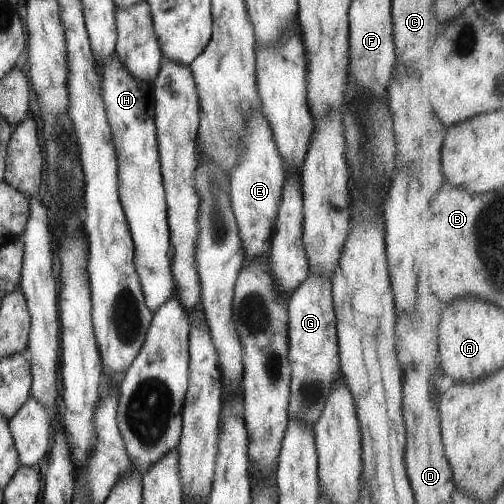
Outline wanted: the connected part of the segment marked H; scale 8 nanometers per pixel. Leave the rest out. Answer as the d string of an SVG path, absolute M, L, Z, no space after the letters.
M116 55L103 58L98 68L101 96L117 165L117 192L121 208L133 241L133 264L141 283L144 303L155 314L174 293L174 278L170 272L170 240L166 219L166 202L159 166L154 105L147 82L135 80Z

